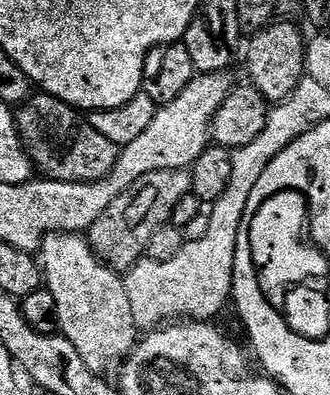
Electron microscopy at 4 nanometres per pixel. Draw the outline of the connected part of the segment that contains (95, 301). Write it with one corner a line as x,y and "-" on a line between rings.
46,233
39,250
39,264
44,288
57,304
56,328
79,355
85,353
83,363
102,374
127,357
139,329
133,319
122,274
98,261
88,240
80,233

